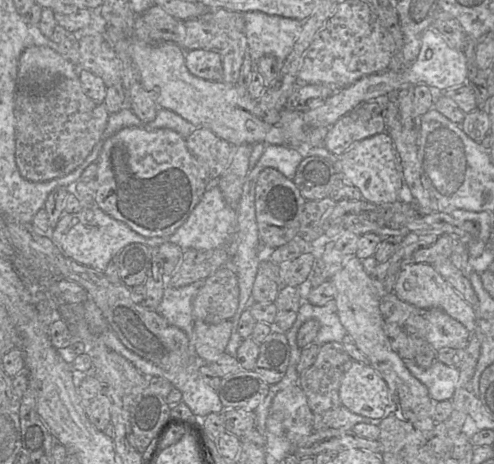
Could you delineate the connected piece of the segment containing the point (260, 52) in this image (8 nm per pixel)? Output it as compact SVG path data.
M260 11L243 15L252 60L257 63L264 55L273 55L284 61L298 40L304 21Z

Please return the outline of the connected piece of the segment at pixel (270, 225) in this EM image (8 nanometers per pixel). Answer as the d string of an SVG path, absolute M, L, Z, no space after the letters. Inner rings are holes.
M268 167L259 174L255 194L256 221L266 250L279 248L297 237L306 202L294 181L277 169Z

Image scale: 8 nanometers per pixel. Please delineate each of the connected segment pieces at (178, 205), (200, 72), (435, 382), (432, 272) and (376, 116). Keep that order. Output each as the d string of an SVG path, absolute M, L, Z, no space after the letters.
M123 128L104 140L94 163L97 164L97 191L94 203L112 218L125 223L144 237L171 236L185 222L204 192L217 185L217 180L211 180L206 167L189 151L186 139L166 128Z
M206 49L185 51L185 65L189 72L198 78L222 81L222 58L218 51Z
M404 360L404 364L409 372L428 389L434 403L451 401L460 376L458 368L447 366L439 361L435 361L426 369L419 367L413 360Z
M417 263L407 265L397 277L394 293L400 300L417 308L440 309L461 323L471 334L475 331L476 314L474 308L443 279L431 264Z
M380 96L358 107L332 125L324 139L324 146L336 155L342 155L356 142L386 130L383 111L389 96Z

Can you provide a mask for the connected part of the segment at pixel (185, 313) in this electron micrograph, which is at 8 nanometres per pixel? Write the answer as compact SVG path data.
M201 281L178 288L166 286L162 300L156 308L156 311L171 325L180 328L186 333L191 349L193 349L194 345L192 303L201 288Z

